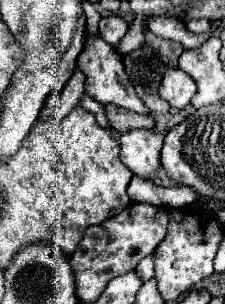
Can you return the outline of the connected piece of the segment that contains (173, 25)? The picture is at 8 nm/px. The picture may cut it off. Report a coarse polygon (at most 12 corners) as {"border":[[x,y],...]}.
{"border":[[177,18],[149,20],[155,36],[199,48],[207,40],[203,34],[189,32]]}

